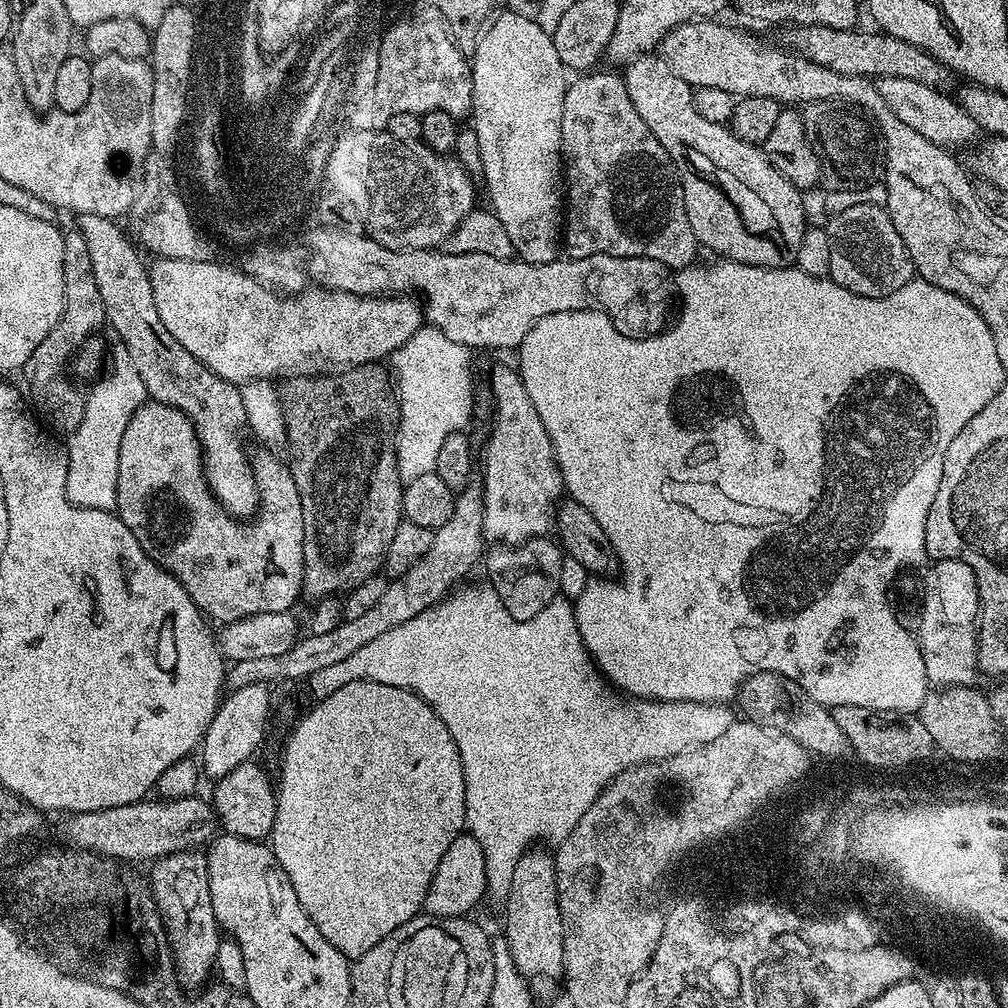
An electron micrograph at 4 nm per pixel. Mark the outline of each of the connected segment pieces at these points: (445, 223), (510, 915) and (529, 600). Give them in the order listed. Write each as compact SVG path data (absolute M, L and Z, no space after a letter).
M351 131L351 135L336 148L331 164L332 181L349 200L355 201L363 213L368 237L387 248L399 252L410 250L436 250L454 234L454 230L474 211L472 204L476 192L472 189L473 177L463 168L455 155L430 150L420 140L402 142L385 131Z
M533 846L522 854L518 866L514 866L514 878L503 904L502 936L508 942L512 965L525 981L557 983L564 974L564 927L558 910L556 857L551 851L543 852L540 846Z
M537 538L515 546L496 546L492 553L487 553L487 583L492 585L498 598L502 598L506 610L510 610L515 620L534 618L551 600L557 599L556 587L560 584L562 549L559 543L552 541L551 544L550 541L548 538Z

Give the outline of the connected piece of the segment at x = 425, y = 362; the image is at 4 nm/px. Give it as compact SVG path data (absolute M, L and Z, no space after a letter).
M424 324L390 357L390 372L394 377L394 392L398 397L398 423L394 428L396 465L401 481L407 482L436 470L438 446L455 432L465 431L472 414L471 349L453 342L436 327Z

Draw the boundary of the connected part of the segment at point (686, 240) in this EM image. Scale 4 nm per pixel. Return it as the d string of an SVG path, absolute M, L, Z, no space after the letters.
M592 70L579 78L573 79L568 85L564 95L564 105L562 106L562 138L560 139L560 150L562 153L562 168L566 173L566 215L564 217L564 238L562 248L569 257L592 256L596 252L601 252L607 256L637 256L638 258L654 258L662 262L669 270L679 270L690 268L697 263L696 235L694 230L690 230L690 218L686 218L686 202L684 201L684 191L680 185L680 176L676 172L674 162L670 154L654 138L650 126L642 122L642 114L634 110L634 102L630 102L630 94L626 94L623 75L612 72L600 72Z

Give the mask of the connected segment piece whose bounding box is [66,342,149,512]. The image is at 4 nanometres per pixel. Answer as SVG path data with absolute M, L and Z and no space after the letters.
M119 342L113 345L110 348L112 372L105 371L95 381L97 384L93 386L92 392L90 388L84 402L82 422L78 430L66 440L68 501L80 508L93 508L103 512L113 511L118 498L118 449L122 447L122 434L126 434L130 418L134 418L134 414L149 399L142 374L138 374L126 346Z

